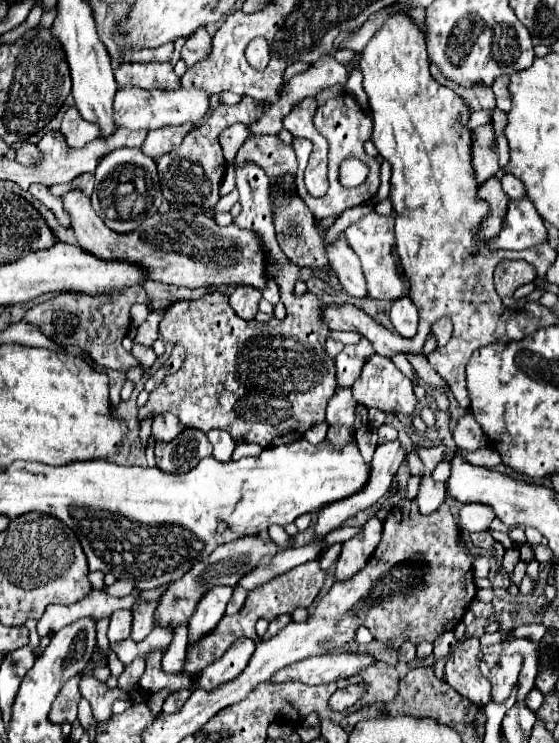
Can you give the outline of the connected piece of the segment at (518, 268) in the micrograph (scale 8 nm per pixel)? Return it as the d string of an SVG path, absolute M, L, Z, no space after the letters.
M499 261L499 265L495 267L495 291L499 293L499 297L513 297L515 289L531 283L537 277L533 265L529 265L527 261Z

